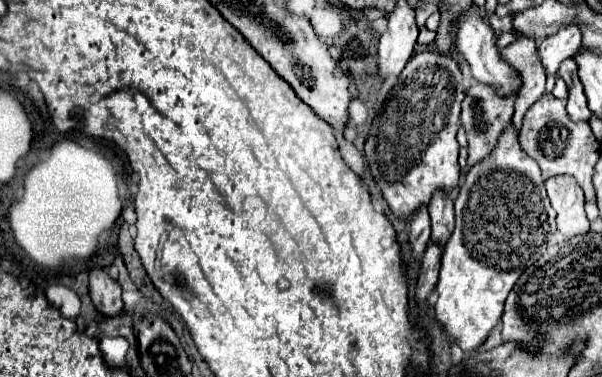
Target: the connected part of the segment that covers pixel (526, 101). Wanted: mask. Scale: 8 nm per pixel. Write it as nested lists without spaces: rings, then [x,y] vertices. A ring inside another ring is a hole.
[[[523,37],[523,39],[511,43],[509,47],[505,47],[501,53],[513,67],[517,67],[517,71],[523,77],[523,89],[515,101],[515,115],[513,115],[513,123],[519,129],[525,111],[545,93],[545,75],[547,73],[539,59],[537,43],[533,37]]]

